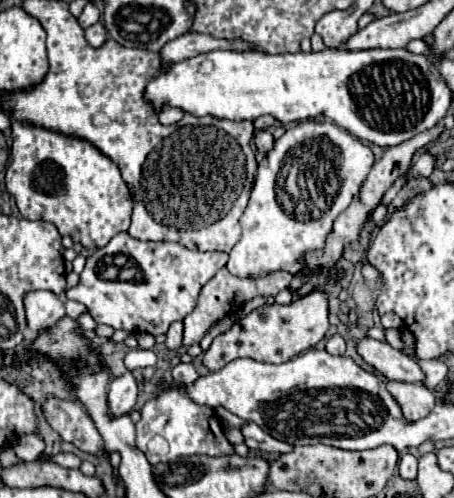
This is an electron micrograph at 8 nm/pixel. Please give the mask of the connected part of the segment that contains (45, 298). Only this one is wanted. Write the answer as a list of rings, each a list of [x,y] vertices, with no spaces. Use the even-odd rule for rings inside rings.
[[[50,290],[28,292],[24,296],[24,308],[26,308],[28,328],[36,332],[42,328],[50,328],[54,320],[60,320],[66,314],[62,300]]]

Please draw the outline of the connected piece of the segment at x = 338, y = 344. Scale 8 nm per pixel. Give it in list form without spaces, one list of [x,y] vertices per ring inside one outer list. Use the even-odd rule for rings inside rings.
[[[332,336],[328,342],[326,342],[326,352],[330,352],[332,356],[342,356],[346,350],[346,342],[342,336]]]

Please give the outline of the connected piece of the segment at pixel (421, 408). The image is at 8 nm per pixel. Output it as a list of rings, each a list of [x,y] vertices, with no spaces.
[[[386,382],[388,392],[400,404],[406,420],[420,420],[434,408],[434,396],[422,382]]]

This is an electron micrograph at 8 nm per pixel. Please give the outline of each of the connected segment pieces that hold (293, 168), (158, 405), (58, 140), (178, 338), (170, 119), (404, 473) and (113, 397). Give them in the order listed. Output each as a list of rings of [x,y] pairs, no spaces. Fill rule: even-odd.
[[[300,122],[290,126],[282,138],[274,142],[274,148],[258,164],[256,182],[250,194],[250,202],[240,218],[242,238],[232,248],[226,268],[238,278],[266,276],[276,270],[296,274],[306,268],[304,254],[308,250],[322,250],[326,236],[332,232],[334,220],[350,206],[350,202],[360,194],[360,188],[374,166],[374,152],[346,130],[332,122]]]
[[[176,388],[162,392],[162,396],[146,402],[146,406],[142,408],[142,418],[136,422],[136,446],[152,466],[172,462],[178,456],[204,454],[216,458],[234,454],[234,446],[228,442],[216,412],[212,408],[198,408],[198,404],[186,400],[186,396],[182,396],[182,392],[178,392]]]
[[[10,116],[12,122],[12,162],[6,170],[6,190],[14,196],[20,214],[28,220],[52,222],[62,236],[70,236],[84,248],[102,248],[118,232],[126,232],[132,214],[132,196],[126,182],[120,176],[118,166],[104,156],[88,140],[66,136],[48,128],[20,122]]]
[[[178,320],[178,322],[174,322],[174,324],[170,324],[170,328],[168,328],[168,332],[166,332],[166,336],[168,336],[168,340],[166,340],[166,346],[170,348],[170,350],[178,350],[180,346],[182,346],[182,322]]]
[[[162,106],[160,112],[158,112],[158,120],[160,120],[164,126],[178,122],[182,116],[184,116],[184,112],[182,112],[180,108],[172,108],[172,106]]]
[[[404,454],[402,458],[400,458],[400,462],[398,462],[398,470],[400,470],[400,476],[404,478],[404,480],[412,480],[412,478],[416,478],[416,466],[418,466],[418,460],[416,460],[416,456],[414,454]]]
[[[126,372],[124,376],[114,378],[110,382],[110,392],[108,392],[110,412],[114,416],[130,412],[134,408],[134,404],[136,404],[136,394],[138,394],[136,378],[130,372]]]

